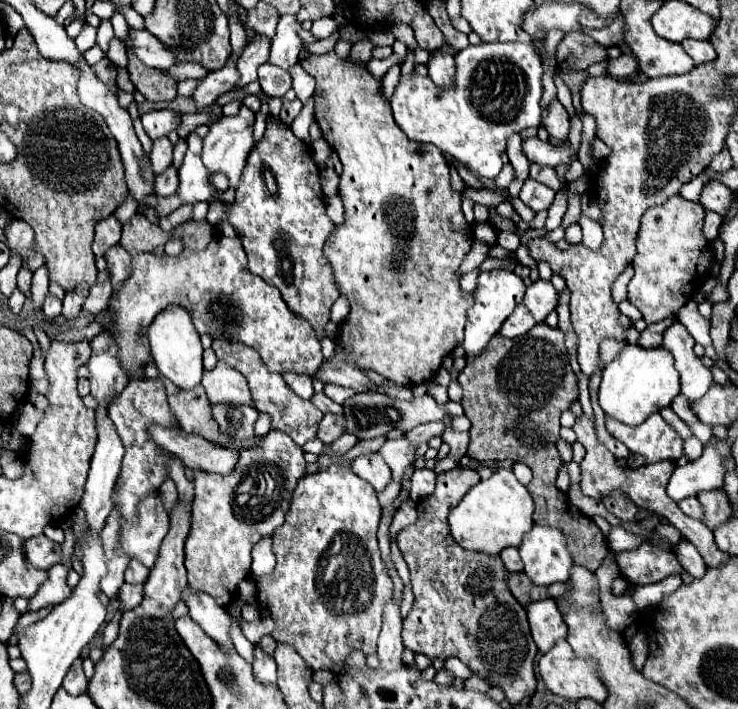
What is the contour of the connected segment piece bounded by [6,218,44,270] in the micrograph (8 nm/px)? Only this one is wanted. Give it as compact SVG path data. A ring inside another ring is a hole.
M12 220L6 228L6 244L12 252L22 254L24 264L28 264L30 270L36 270L44 264L44 256L36 252L34 248L34 230L24 220Z

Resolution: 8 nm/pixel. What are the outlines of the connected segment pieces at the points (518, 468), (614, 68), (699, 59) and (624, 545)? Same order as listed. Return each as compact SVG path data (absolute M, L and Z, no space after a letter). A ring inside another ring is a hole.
M514 464L514 466L512 466L512 472L516 474L516 478L518 478L524 486L530 484L530 480L532 480L532 472L530 472L530 468L528 468L526 464Z
M622 54L620 58L616 60L610 60L610 68L608 68L608 74L610 76L630 76L638 70L638 60L636 56L632 54Z
M688 38L682 42L684 50L688 52L688 56L694 58L696 64L704 64L704 62L710 62L710 60L716 60L716 50L712 48L712 44L708 40L694 40L694 38Z
M613 526L608 536L608 545L612 551L632 550L643 543L642 538L630 534L619 526Z

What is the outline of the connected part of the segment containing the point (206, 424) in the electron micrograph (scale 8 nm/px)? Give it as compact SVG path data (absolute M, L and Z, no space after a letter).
M160 376L160 380L164 382L170 410L178 420L180 428L184 428L184 432L198 434L198 436L204 436L206 440L220 442L220 444L230 442L228 436L224 436L218 424L214 422L210 412L210 400L202 386L196 386L194 390L180 390L164 376Z

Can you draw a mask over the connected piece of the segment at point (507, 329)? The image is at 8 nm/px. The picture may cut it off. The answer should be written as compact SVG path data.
M518 304L514 314L500 328L500 334L508 336L508 338L524 336L526 332L530 332L534 328L534 324L536 324L536 320L532 320L532 314L528 312L528 308L524 308L524 304Z

